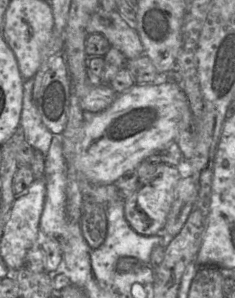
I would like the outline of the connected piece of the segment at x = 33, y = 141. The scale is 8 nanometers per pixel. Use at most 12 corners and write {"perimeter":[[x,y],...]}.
{"perimeter":[[34,79],[24,80],[20,128],[26,142],[43,155],[53,134],[32,97]]}

